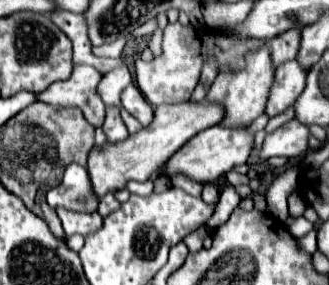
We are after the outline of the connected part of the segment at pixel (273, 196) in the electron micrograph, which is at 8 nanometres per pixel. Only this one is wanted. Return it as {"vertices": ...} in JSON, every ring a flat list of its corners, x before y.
{"vertices":[[291,167,271,183,267,191,267,215,271,219,277,219,281,223,287,221,289,217,287,197,297,189,297,179,299,179,299,171,297,167]]}

